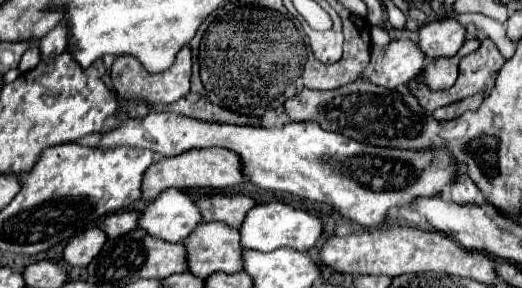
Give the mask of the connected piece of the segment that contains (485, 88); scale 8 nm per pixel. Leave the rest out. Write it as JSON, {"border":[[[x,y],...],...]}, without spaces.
{"border":[[[484,38],[482,40],[482,46],[474,52],[474,54],[468,54],[460,60],[460,76],[456,80],[456,84],[448,90],[442,90],[442,92],[430,92],[426,90],[424,86],[420,86],[418,80],[412,80],[410,82],[410,90],[414,92],[414,96],[418,98],[420,106],[425,110],[427,115],[431,115],[436,108],[442,108],[442,106],[448,106],[448,104],[454,104],[458,100],[464,100],[468,96],[476,96],[476,94],[482,94],[482,96],[488,96],[490,90],[494,88],[496,84],[496,76],[498,76],[498,70],[502,68],[504,64],[504,56],[498,52],[496,44],[490,40],[490,38]]]}

